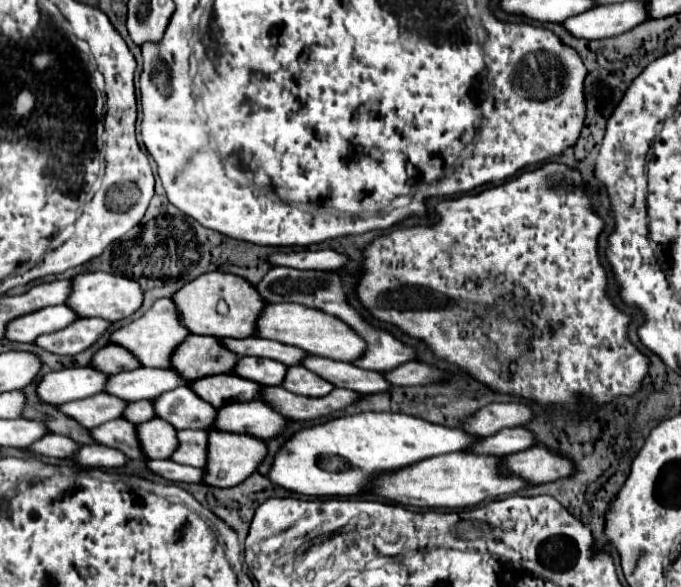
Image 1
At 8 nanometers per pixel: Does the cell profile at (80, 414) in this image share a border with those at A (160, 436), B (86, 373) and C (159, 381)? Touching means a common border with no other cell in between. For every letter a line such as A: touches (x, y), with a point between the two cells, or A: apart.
A: apart
B: touches (81, 397)
C: touches (116, 396)

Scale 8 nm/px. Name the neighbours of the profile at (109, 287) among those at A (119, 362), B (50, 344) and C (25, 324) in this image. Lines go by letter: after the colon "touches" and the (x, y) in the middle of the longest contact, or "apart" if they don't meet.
A: apart
B: touches (96, 316)
C: touches (72, 309)

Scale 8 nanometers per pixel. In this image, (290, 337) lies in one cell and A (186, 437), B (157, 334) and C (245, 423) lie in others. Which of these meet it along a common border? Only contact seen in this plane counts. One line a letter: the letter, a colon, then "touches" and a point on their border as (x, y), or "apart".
A: apart
B: apart
C: apart

